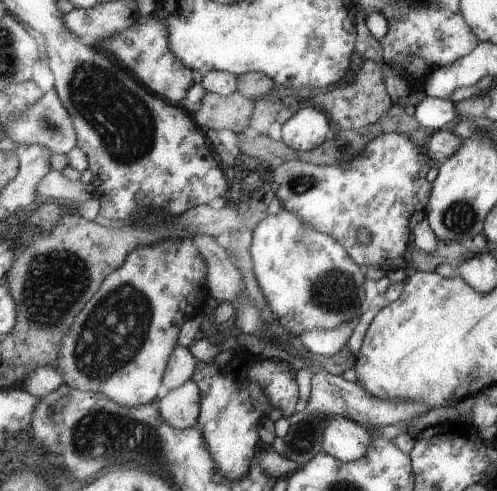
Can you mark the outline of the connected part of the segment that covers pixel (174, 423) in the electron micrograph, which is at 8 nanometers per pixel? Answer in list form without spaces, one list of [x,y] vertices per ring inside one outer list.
[[[193,381],[181,388],[166,391],[160,398],[159,415],[170,427],[179,430],[194,428],[198,422],[199,389]]]

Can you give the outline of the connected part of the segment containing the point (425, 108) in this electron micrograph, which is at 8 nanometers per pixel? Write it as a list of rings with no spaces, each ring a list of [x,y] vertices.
[[[425,97],[416,107],[414,118],[420,126],[424,126],[429,132],[440,131],[452,125],[454,118],[458,116],[454,103],[442,98]]]

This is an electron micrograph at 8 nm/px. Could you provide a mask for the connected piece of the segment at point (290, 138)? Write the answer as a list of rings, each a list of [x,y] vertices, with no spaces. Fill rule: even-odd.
[[[300,106],[281,130],[282,141],[293,151],[312,151],[323,145],[326,134],[330,132],[330,124],[320,110]]]

